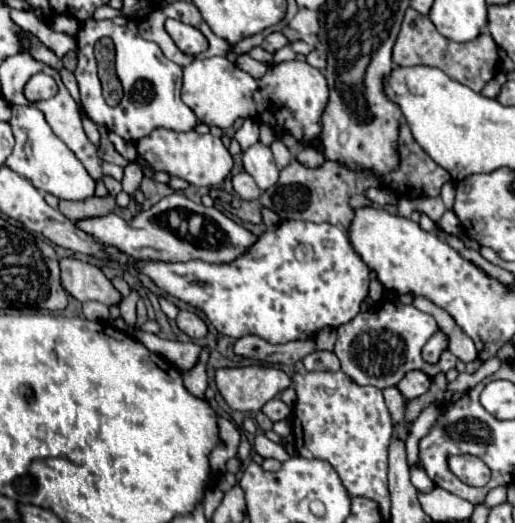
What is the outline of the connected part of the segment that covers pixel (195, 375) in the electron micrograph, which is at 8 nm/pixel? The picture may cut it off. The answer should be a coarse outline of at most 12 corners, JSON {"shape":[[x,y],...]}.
{"shape":[[205,347],[199,363],[183,373],[185,387],[205,397],[207,375],[205,365],[209,349]]}

